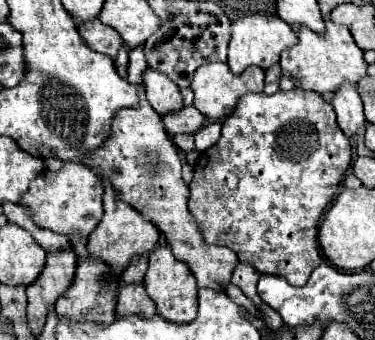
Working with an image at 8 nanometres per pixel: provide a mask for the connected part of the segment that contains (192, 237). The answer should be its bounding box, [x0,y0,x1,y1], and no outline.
[86,46,238,290]

